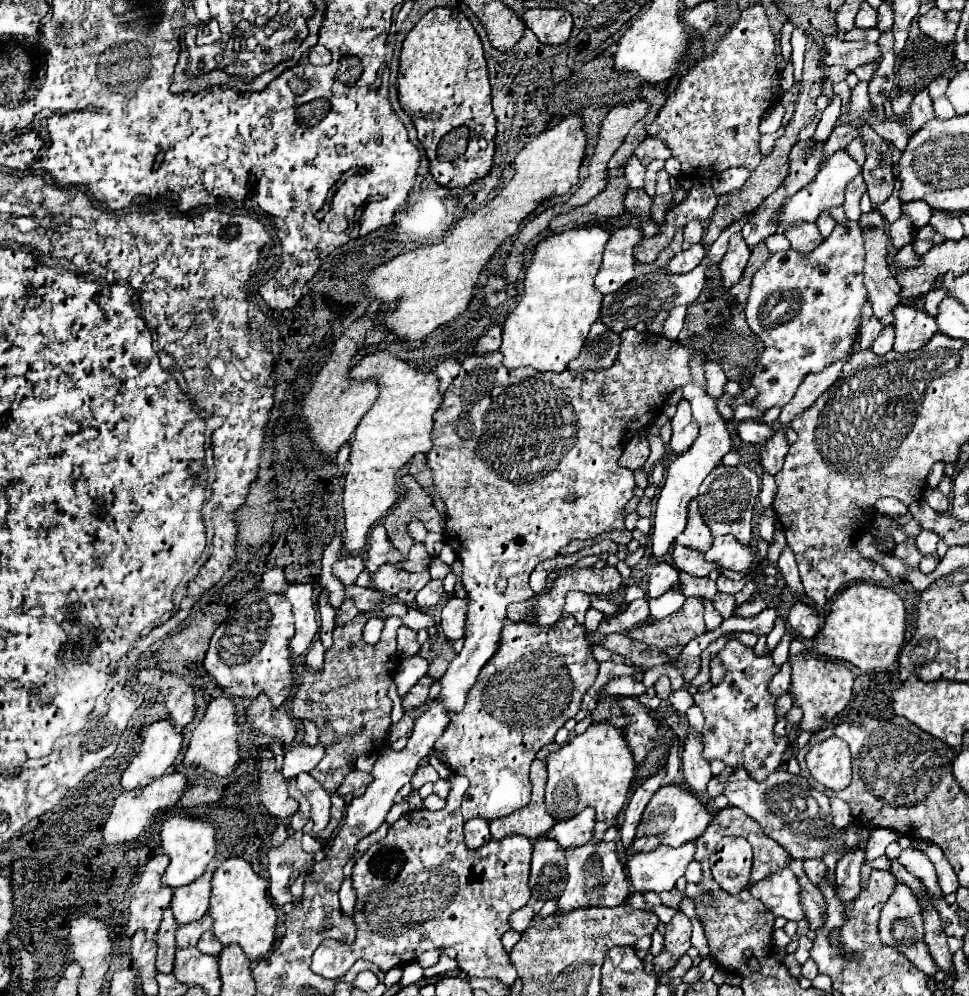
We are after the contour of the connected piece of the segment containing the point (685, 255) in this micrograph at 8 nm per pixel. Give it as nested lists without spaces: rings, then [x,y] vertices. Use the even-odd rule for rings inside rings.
[[[692,244],[688,250],[682,250],[674,258],[670,258],[668,264],[664,266],[664,272],[686,274],[698,266],[698,262],[704,258],[704,254],[706,254],[706,250],[702,248],[702,244]]]

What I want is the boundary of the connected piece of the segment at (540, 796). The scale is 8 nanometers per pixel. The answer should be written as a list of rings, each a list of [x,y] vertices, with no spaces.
[[[534,760],[530,766],[532,780],[532,800],[522,810],[490,820],[490,834],[494,840],[500,840],[510,834],[520,834],[530,840],[546,834],[548,828],[554,826],[552,816],[544,808],[544,786],[546,786],[546,764],[542,760]]]

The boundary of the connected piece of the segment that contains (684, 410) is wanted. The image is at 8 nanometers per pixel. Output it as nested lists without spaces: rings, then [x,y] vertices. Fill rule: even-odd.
[[[680,400],[678,410],[672,418],[672,438],[670,438],[670,452],[674,456],[680,456],[682,452],[686,452],[686,448],[690,448],[692,440],[696,440],[698,436],[698,426],[692,420],[692,412],[690,412],[690,404],[688,400]]]

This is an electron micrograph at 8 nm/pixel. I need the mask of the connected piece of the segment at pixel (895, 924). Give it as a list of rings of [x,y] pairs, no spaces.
[[[896,880],[894,890],[890,894],[890,898],[886,900],[886,904],[880,910],[880,922],[878,922],[878,930],[880,930],[880,940],[886,946],[896,948],[898,952],[902,952],[908,960],[914,962],[914,966],[918,966],[924,974],[932,976],[936,972],[936,964],[928,952],[928,946],[924,942],[924,930],[922,930],[922,916],[920,916],[920,908],[916,902],[916,896],[910,892],[910,888],[906,888],[906,884],[902,884],[900,880]]]

